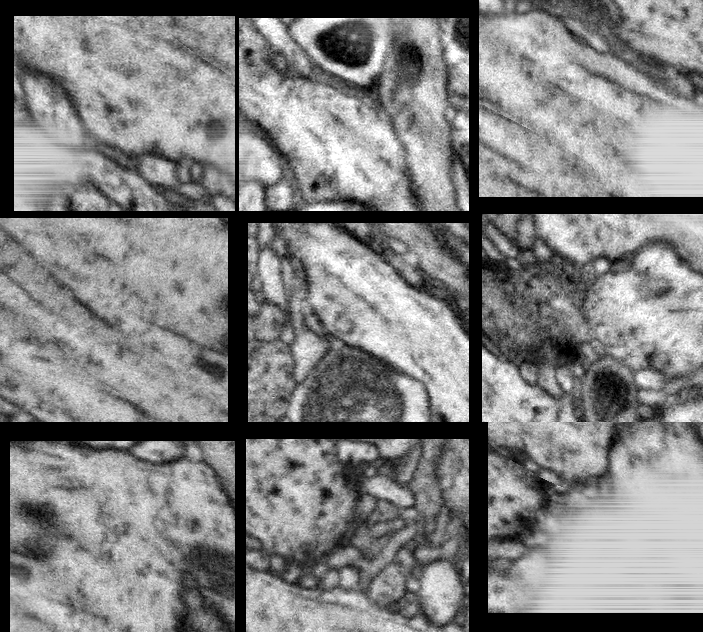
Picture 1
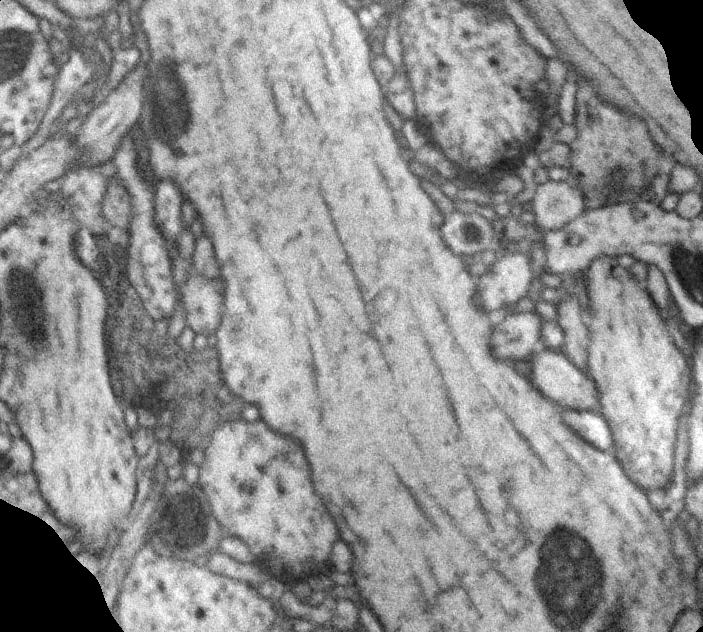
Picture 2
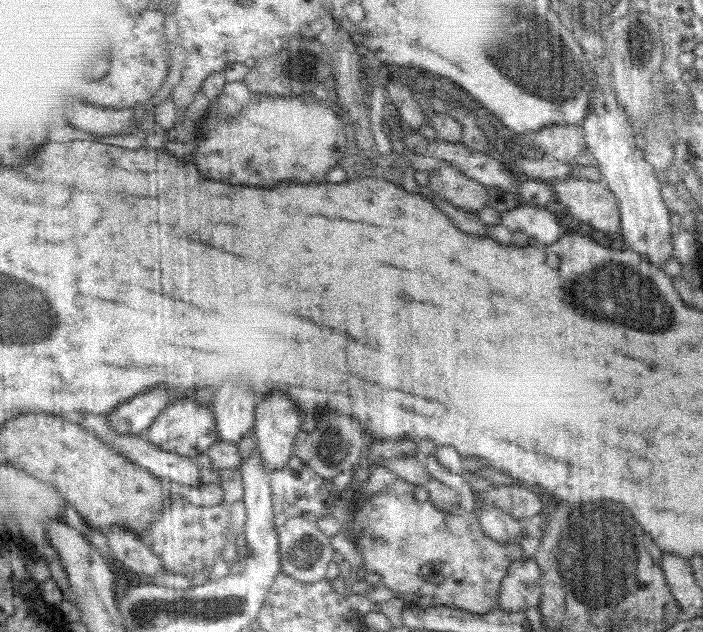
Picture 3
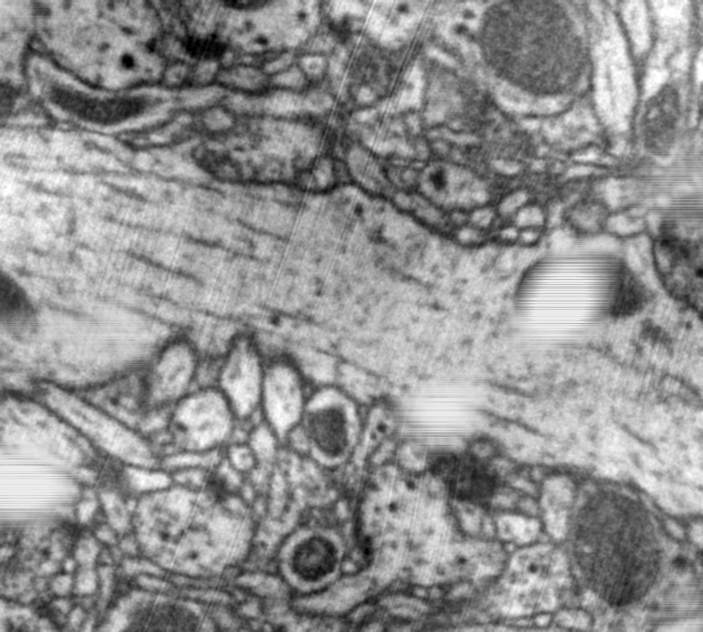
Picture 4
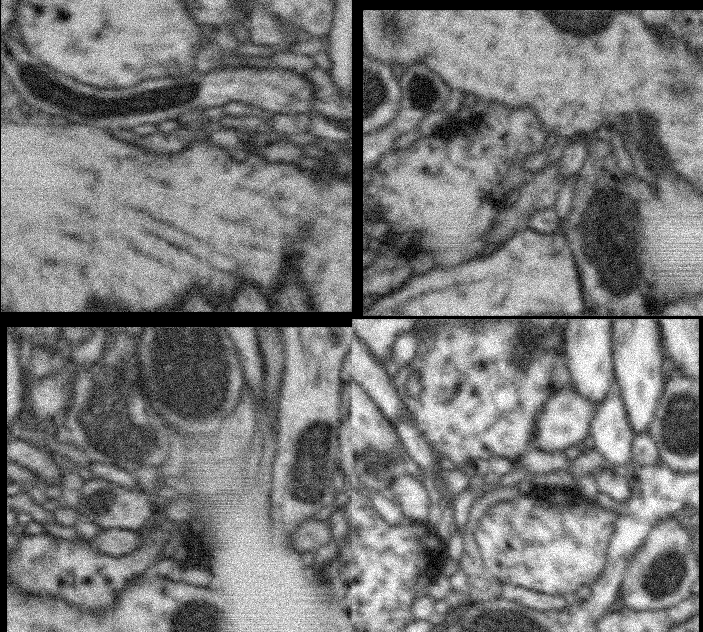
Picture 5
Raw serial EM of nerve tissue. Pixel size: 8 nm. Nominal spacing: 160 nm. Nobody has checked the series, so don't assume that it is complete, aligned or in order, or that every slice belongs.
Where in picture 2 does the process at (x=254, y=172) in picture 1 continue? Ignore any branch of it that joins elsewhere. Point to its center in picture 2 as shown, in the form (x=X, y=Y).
(x=574, y=346)

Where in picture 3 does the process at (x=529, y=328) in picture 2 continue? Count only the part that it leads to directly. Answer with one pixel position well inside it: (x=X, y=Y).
(x=235, y=403)

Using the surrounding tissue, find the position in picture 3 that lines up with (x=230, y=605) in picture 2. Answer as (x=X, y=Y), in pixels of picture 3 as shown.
(x=208, y=48)

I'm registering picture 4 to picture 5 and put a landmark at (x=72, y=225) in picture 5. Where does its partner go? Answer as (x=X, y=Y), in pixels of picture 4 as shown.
(x=54, y=245)

